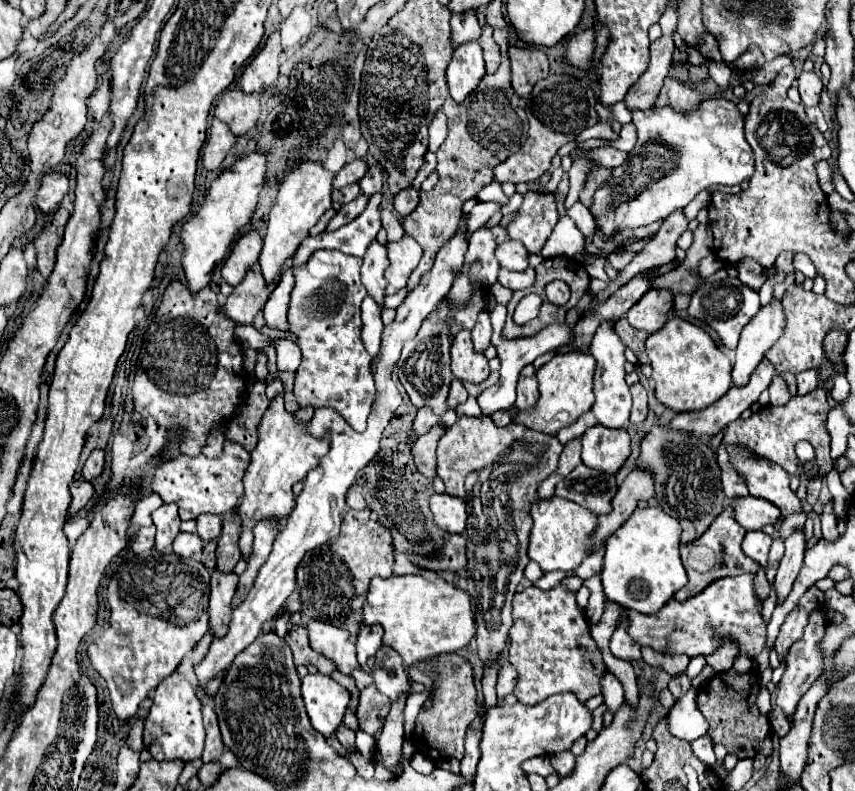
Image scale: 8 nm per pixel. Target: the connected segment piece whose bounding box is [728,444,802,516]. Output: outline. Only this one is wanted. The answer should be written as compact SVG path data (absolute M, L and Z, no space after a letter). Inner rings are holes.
M728 446L730 464L736 468L736 472L746 480L748 490L756 498L766 498L772 504L776 504L782 512L782 516L788 516L790 512L800 512L800 500L790 490L788 472L760 456L754 456L752 450L746 446Z

